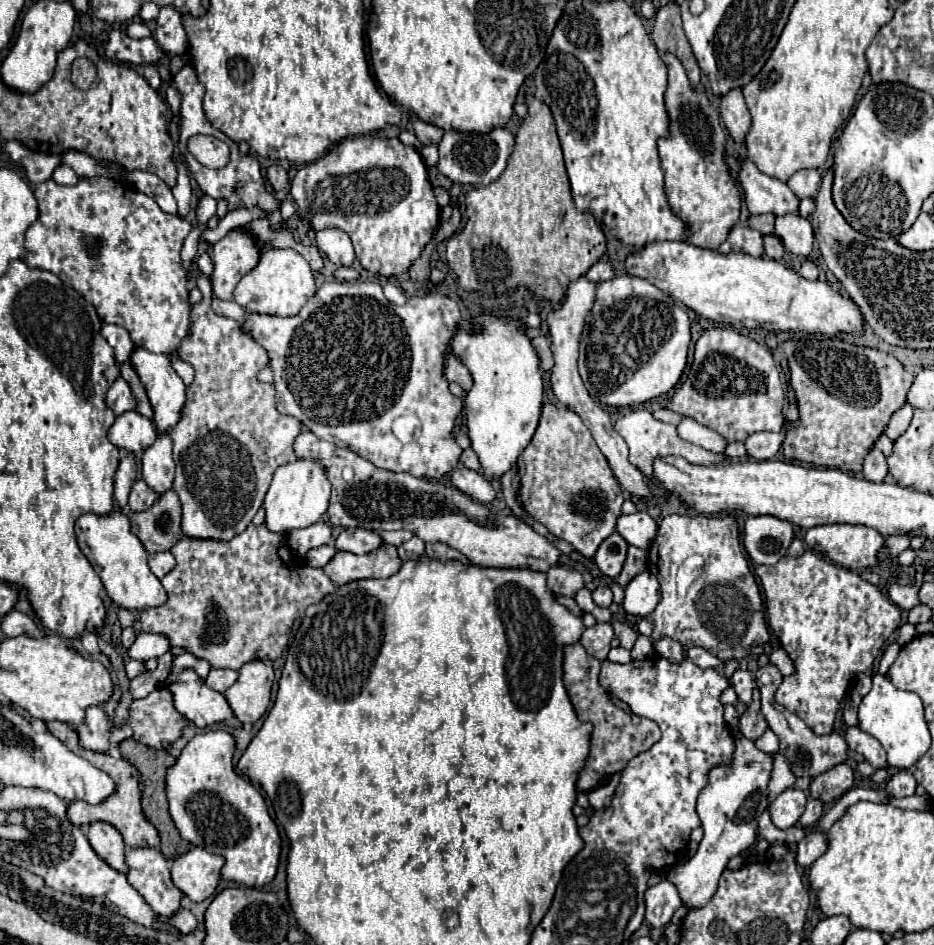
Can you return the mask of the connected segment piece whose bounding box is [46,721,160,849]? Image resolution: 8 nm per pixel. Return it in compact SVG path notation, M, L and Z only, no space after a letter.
M48 721L46 723L50 733L54 737L58 737L68 749L74 749L76 755L84 757L86 761L90 761L94 767L106 771L118 785L118 793L114 797L110 797L110 801L106 801L106 805L86 805L84 801L74 801L70 803L68 807L68 819L76 825L76 827L86 827L86 825L92 825L96 821L104 821L104 823L110 823L114 825L120 835L124 837L124 843L132 849L138 849L138 847L158 847L160 845L160 835L158 831L154 829L154 825L146 819L144 815L144 809L142 809L142 789L140 789L140 773L138 769L134 769L134 765L130 765L126 759L114 759L110 755L102 755L102 753L90 753L86 751L80 741L78 741L78 733L72 725L66 725L66 723L60 723L60 721Z

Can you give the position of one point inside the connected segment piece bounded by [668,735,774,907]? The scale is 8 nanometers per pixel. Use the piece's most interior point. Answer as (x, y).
(736, 794)

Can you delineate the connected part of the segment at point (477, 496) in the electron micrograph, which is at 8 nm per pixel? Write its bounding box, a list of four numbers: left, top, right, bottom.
[450,467,496,503]

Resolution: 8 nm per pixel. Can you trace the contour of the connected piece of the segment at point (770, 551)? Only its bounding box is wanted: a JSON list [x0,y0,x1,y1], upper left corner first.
[744,515,792,563]

